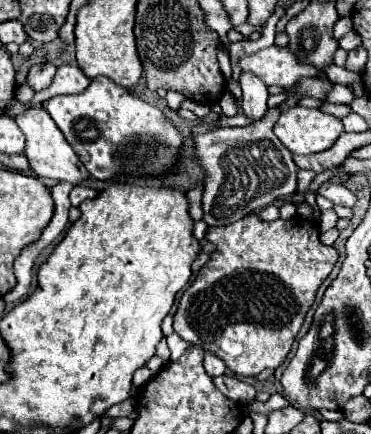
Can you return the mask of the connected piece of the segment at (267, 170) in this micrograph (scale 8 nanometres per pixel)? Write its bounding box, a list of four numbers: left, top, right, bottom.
[196,79,332,225]

